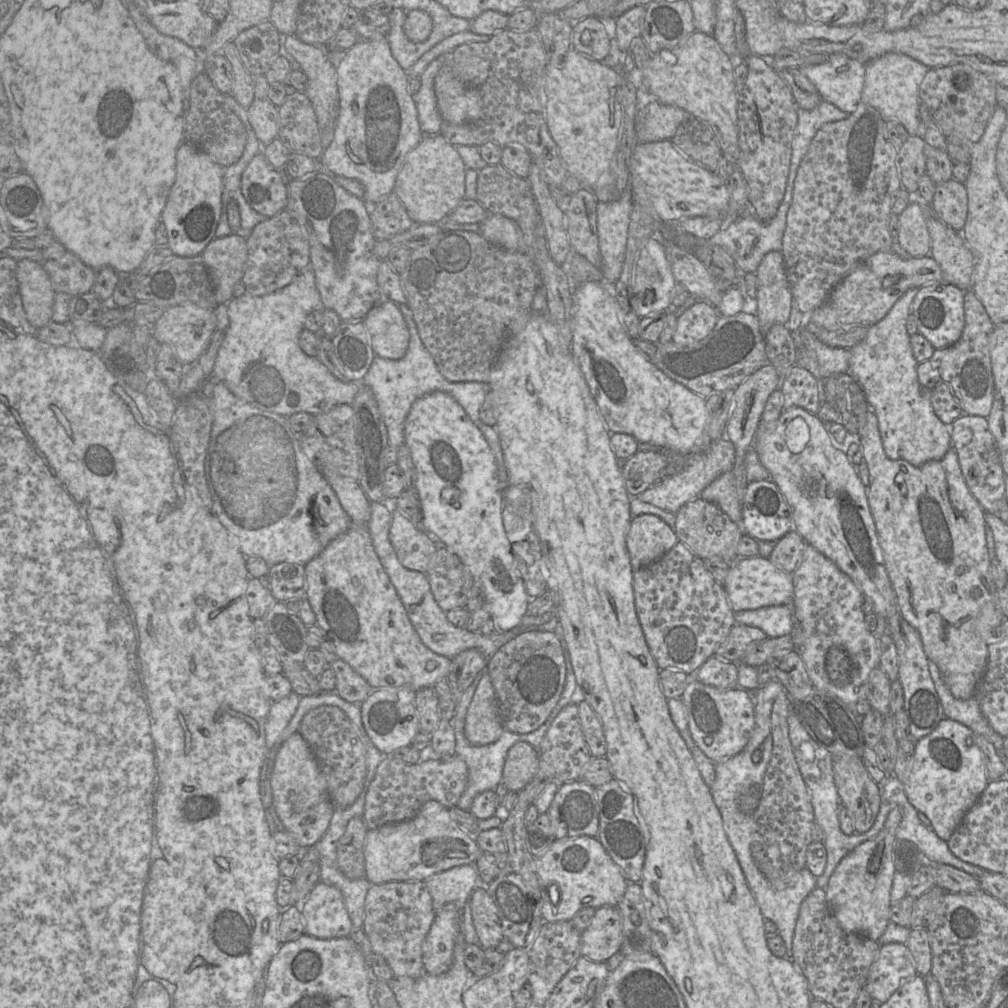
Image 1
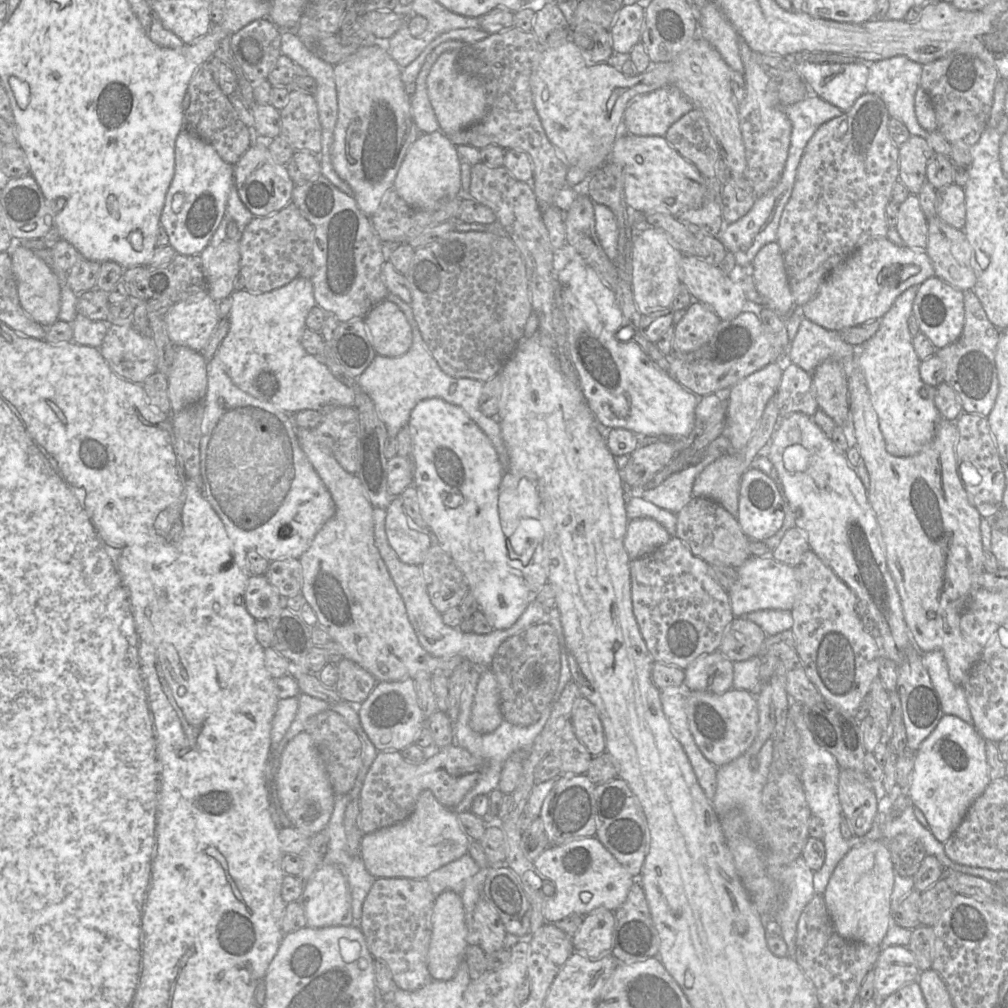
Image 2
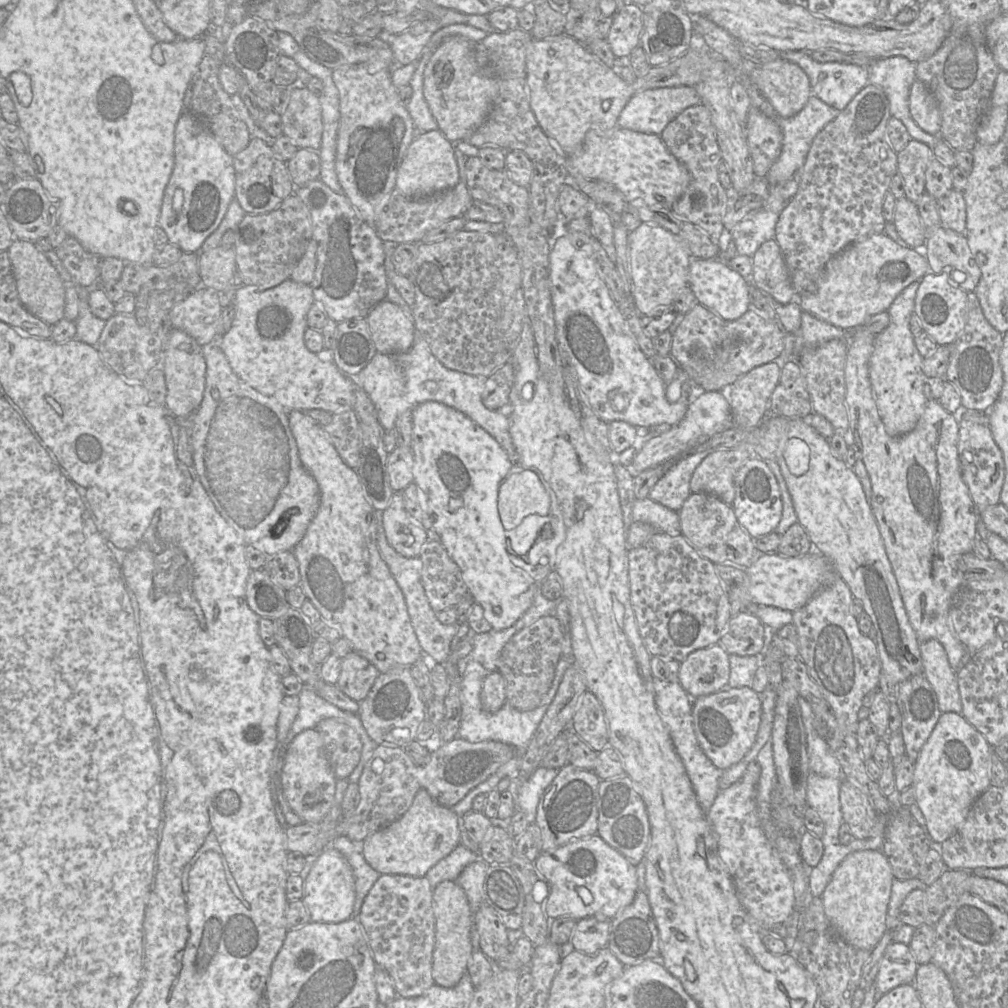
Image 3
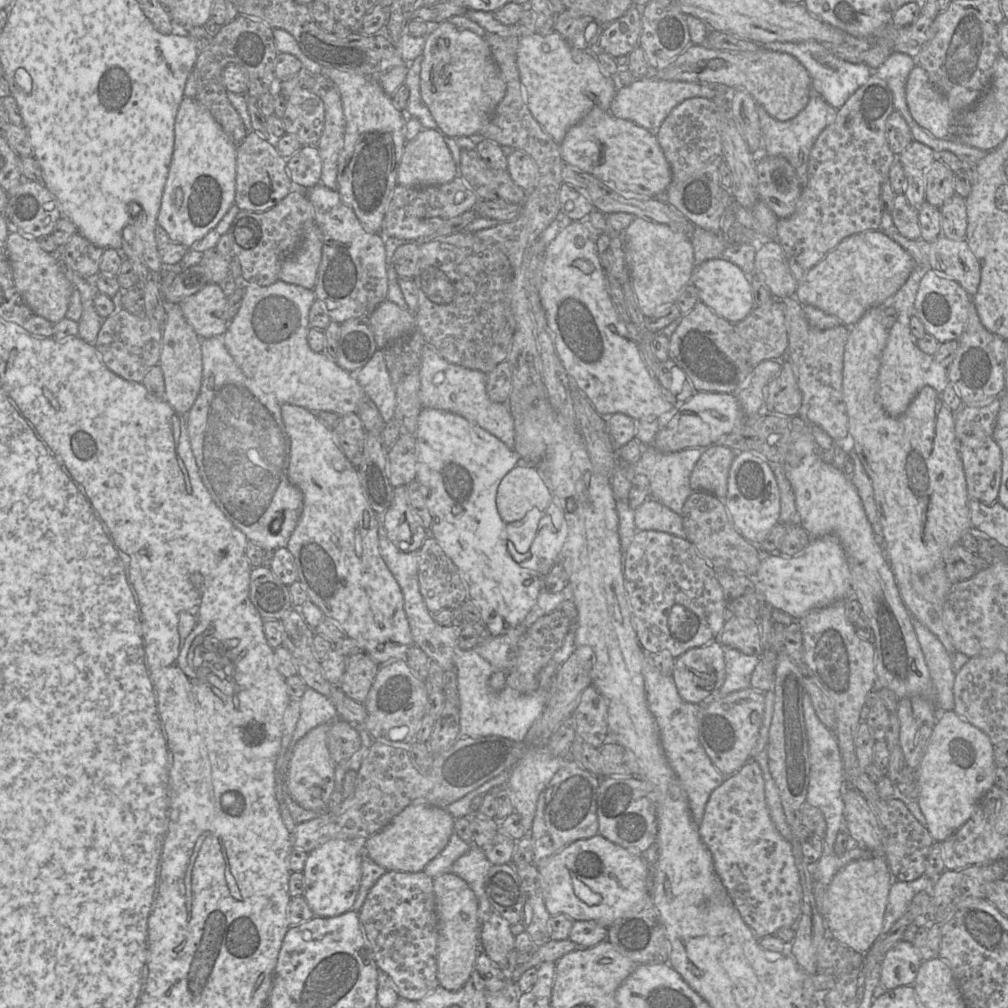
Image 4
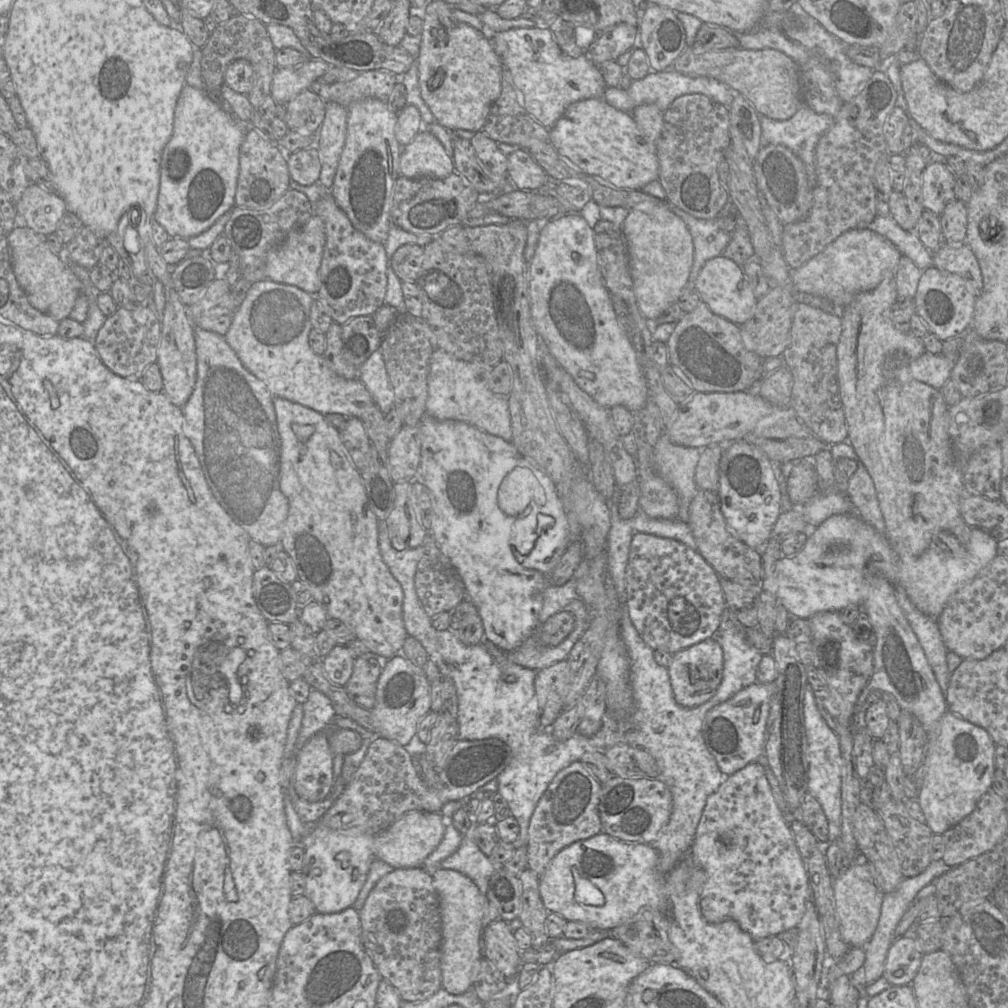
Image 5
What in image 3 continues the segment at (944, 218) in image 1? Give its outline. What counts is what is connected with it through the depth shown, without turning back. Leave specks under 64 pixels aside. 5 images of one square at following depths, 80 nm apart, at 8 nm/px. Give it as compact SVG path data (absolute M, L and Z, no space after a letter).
M952 188L937 200L940 225L959 234L966 230L966 203L963 193Z

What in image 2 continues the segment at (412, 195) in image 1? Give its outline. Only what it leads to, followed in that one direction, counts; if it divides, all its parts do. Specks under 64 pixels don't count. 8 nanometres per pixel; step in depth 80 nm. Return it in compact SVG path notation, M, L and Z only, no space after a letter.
M440 130L421 133L408 149L393 189L410 206L424 211L434 211L444 201L461 196L460 158L449 137Z

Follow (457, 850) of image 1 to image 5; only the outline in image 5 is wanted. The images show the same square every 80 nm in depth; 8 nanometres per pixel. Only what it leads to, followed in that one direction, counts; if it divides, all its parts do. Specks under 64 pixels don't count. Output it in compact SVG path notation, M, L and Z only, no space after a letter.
M407 811L386 830L374 836L375 859L386 862L394 869L423 867L424 860L441 842L446 822L440 812Z

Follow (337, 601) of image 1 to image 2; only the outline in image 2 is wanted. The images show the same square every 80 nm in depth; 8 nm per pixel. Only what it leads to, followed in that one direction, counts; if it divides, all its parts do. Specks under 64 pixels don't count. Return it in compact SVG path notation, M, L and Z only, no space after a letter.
M296 428L296 436L302 451L328 489L335 505L333 516L323 524L309 548L299 558L302 566L301 594L315 612L318 624L327 630L332 641L341 646L344 658L359 664L378 682L414 679L418 673L432 675L434 672L445 672L450 676L464 659L459 655L434 657L419 643L404 601L375 545L374 507L361 482L356 475L345 471L325 446L314 441L312 429Z

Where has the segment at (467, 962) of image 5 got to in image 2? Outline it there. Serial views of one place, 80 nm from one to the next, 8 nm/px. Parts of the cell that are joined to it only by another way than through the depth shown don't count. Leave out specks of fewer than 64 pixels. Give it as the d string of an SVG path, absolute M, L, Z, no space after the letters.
M446 890L435 897L432 913L432 935L427 956L428 971L434 980L448 981L452 979L460 963L465 960L467 928L461 895Z

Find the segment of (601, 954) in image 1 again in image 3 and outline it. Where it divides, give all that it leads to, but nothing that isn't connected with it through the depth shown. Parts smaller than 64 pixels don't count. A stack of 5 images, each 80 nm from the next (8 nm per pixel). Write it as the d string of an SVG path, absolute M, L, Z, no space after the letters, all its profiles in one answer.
M586 917L578 920L570 939L573 950L588 955L608 946L611 920Z

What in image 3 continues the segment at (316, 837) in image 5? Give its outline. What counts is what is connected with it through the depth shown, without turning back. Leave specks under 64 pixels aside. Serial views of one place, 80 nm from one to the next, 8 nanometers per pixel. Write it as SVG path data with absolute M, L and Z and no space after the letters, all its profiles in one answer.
M328 846L310 860L304 875L302 901L309 912L311 922L340 923L348 920L353 916L355 897L352 868L338 850Z

